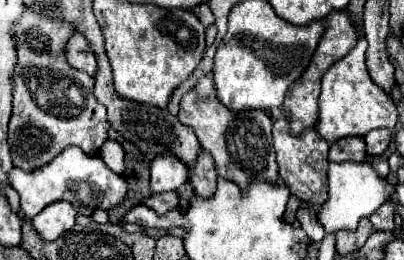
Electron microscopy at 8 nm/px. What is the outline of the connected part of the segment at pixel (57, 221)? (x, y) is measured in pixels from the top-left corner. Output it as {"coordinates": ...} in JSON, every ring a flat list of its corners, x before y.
{"coordinates":[[56,202,46,206,46,210,42,210,32,220,32,226,44,240,52,242,60,234,68,232,74,226,74,220,76,220,76,210,68,202]]}

